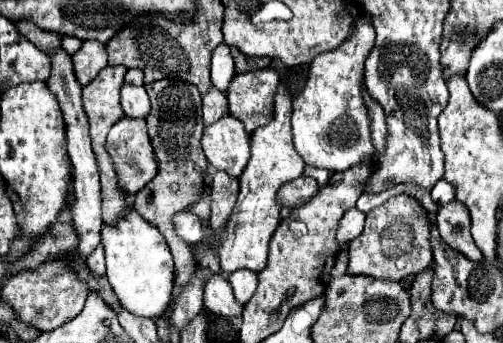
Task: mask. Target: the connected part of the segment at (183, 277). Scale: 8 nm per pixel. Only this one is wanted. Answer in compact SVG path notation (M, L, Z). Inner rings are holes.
M158 80L158 82L146 84L144 88L148 92L150 104L152 104L152 110L146 116L146 122L148 122L150 142L152 142L152 148L154 148L154 154L158 160L158 174L136 194L134 208L138 210L138 214L142 218L146 218L150 224L154 224L162 232L162 236L166 238L170 252L174 256L174 268L176 268L174 294L172 294L170 306L166 308L166 314L162 314L162 318L168 320L174 300L186 288L186 284L192 280L192 276L196 272L192 244L188 244L174 232L172 218L178 212L192 210L194 202L198 200L198 194L204 188L204 178L208 174L208 160L200 146L200 138L202 138L202 130L204 130L202 98L200 98L198 88L184 80Z

